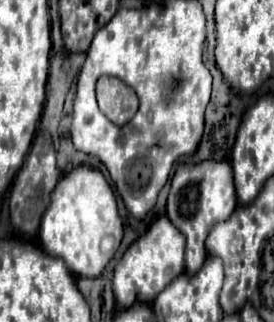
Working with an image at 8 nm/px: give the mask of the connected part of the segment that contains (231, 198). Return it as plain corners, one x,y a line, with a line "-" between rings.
201,161
195,165
181,163
175,169
175,175
171,179
171,191
167,201
167,217
171,223
185,235
185,273
195,275
205,257
205,237
207,231
219,223
229,219
233,209
237,207
237,195
233,187
233,169
227,161

